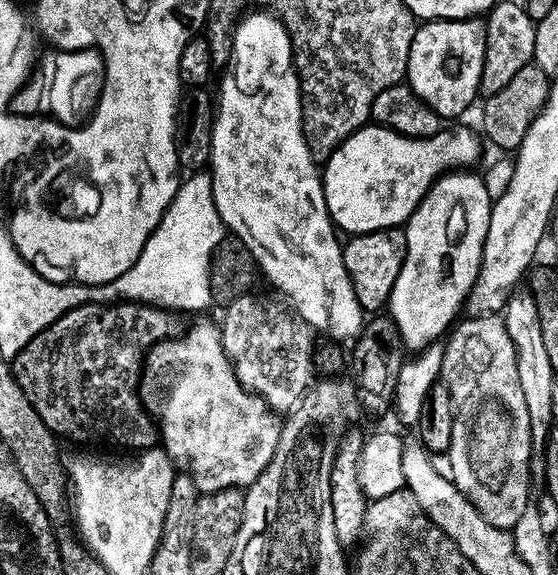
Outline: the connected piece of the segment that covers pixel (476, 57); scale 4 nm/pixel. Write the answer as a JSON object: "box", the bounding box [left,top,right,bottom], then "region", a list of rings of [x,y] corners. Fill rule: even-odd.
{"box":[406,19,486,120],"region":[[[481,19],[428,20],[417,25],[406,67],[406,82],[444,120],[464,113],[478,98],[486,49],[486,26]]]}

